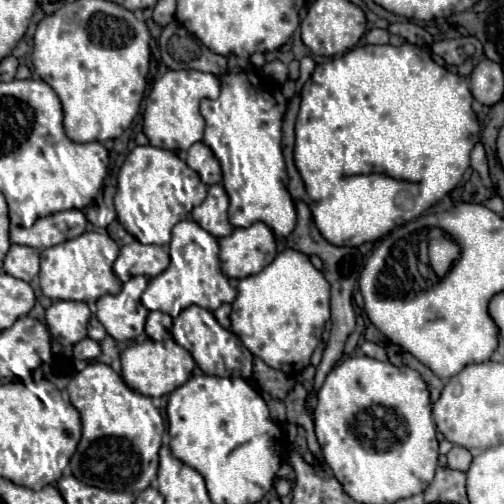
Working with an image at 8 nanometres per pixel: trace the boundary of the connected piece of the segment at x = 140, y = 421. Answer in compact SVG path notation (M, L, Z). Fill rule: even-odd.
M90 362L70 380L66 390L82 418L82 440L70 460L72 474L106 490L138 494L148 488L158 470L158 450L164 436L164 420L152 398L128 388L122 376L102 362Z

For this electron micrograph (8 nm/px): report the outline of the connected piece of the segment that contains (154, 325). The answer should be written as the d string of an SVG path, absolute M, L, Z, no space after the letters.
M150 312L146 320L146 336L152 340L168 340L172 338L173 318L164 312Z

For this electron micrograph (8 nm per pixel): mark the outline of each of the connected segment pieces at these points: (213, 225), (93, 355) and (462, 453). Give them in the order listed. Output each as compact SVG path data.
M222 184L208 188L206 200L192 210L192 220L194 218L206 232L212 232L216 238L224 238L234 230L228 220L228 194Z
M84 338L74 346L74 358L76 360L96 360L100 354L102 354L102 348L92 338Z
M454 446L448 452L448 466L450 468L466 472L470 468L470 462L472 462L472 454L466 448L462 448L462 446Z

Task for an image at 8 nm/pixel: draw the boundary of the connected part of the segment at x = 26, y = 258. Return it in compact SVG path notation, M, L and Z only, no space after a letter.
M12 244L4 260L4 272L24 282L30 282L40 272L40 250Z

